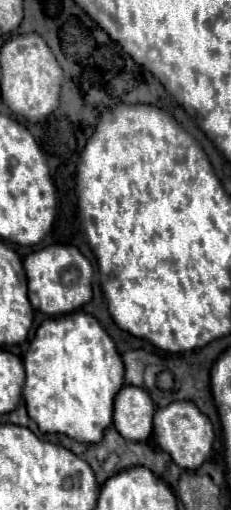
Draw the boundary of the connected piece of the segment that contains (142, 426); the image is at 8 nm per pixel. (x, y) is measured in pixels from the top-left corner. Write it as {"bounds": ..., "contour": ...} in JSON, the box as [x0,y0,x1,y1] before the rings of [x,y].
{"bounds":[113,386,155,442],"contour":[[[123,386],[115,398],[113,426],[129,442],[143,442],[151,436],[151,418],[155,404],[151,396],[137,386]]]}

